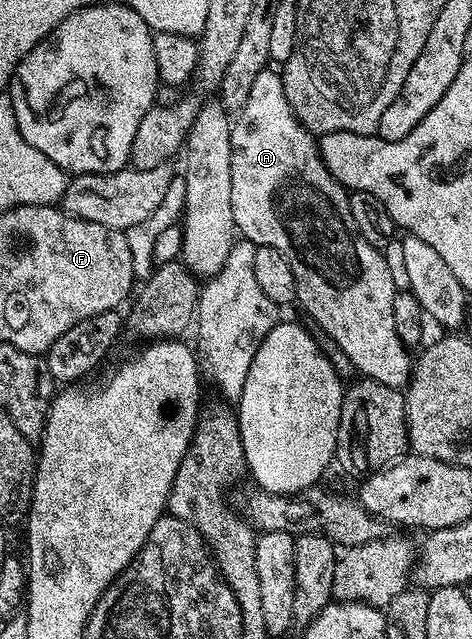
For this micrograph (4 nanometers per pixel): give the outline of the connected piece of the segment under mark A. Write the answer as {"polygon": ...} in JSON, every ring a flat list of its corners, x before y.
{"polygon":[[267,67,263,71,259,71,255,83,251,86,251,92,247,95,247,103,243,103,243,107,236,110,231,121,231,215,237,224,236,232,255,246,270,245,275,247,275,251,279,251,285,256,287,263,291,263,291,275,295,275,296,304,302,305,309,312,310,319,315,321,330,336,329,339,332,344,340,347,343,353,351,359,354,370,362,378,378,381,387,387,401,389,408,386,415,361,412,356,409,358,410,350,401,342,395,331,395,299,399,292,399,286,393,282,393,269,389,266,388,259,385,258,386,254,382,250,371,247,371,243,367,243,367,239,363,239,363,235,359,235,359,227,355,227,355,218,351,216,349,193,345,186,337,182,335,175,331,175,331,171,327,171,321,158,318,138,308,129,304,129,297,116,291,111,291,103,287,103,285,98,281,73,273,69,276,68]]}

